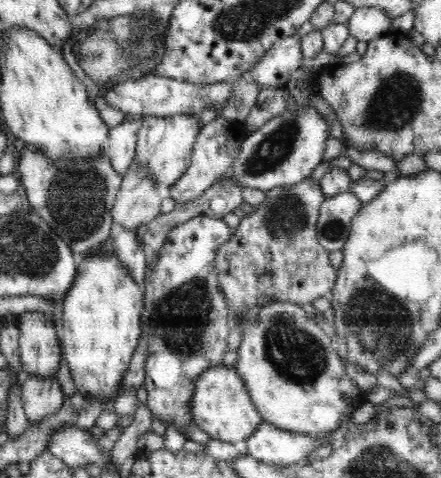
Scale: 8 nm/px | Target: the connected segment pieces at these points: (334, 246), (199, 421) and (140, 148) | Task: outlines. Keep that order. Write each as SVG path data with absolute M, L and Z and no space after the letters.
M352 191L325 198L317 220L317 241L324 249L329 252L344 249L352 219L362 205Z
M214 366L204 370L196 378L196 388L192 396L192 419L212 439L222 442L248 441L252 432L262 424L262 415L252 402L252 397L244 385L244 379L232 366Z
M176 115L176 116L147 116L141 120L141 127L137 132L137 145L135 148L135 160L141 164L141 167L157 184L160 184L165 191L180 180L180 176L188 170L191 163L191 156L194 143L196 142L200 127L198 127L199 116L196 115Z

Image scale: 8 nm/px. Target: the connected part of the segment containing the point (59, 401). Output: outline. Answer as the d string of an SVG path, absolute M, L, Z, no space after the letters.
M25 375L21 389L21 399L29 424L42 422L50 414L58 412L65 400L57 378L40 378Z

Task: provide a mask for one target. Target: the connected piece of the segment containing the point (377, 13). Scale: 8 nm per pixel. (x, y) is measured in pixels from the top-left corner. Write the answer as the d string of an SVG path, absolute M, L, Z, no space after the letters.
M356 8L347 22L349 34L369 42L392 30L391 16L380 8Z

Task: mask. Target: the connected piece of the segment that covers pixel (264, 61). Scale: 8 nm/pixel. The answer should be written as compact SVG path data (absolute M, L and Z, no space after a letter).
M286 36L278 40L268 52L254 64L249 74L253 82L261 87L287 87L292 83L305 58L302 54L300 36Z

